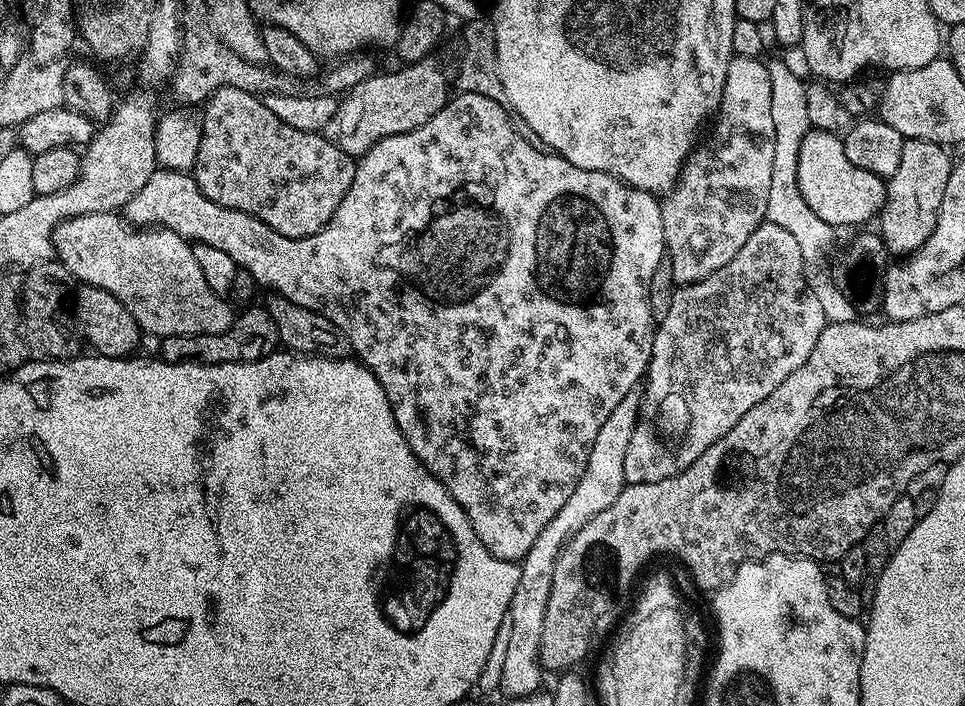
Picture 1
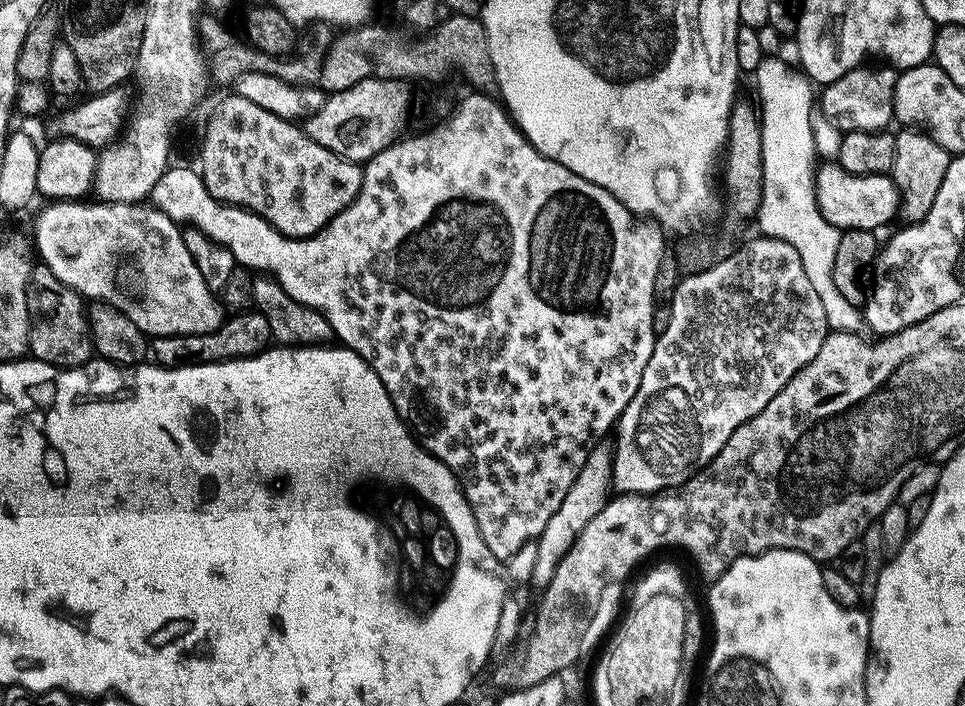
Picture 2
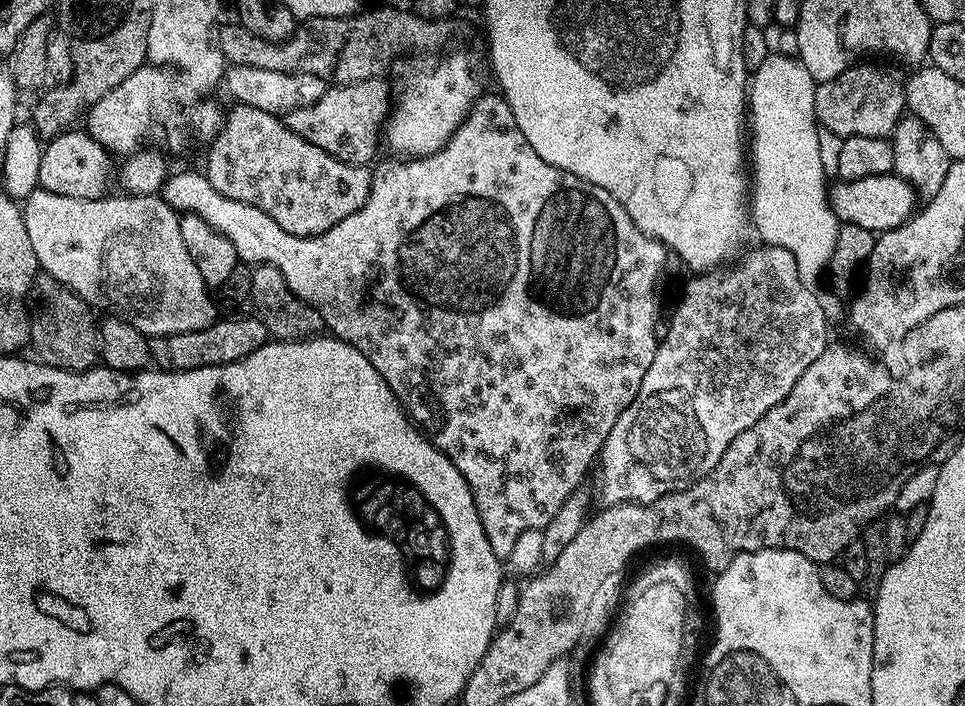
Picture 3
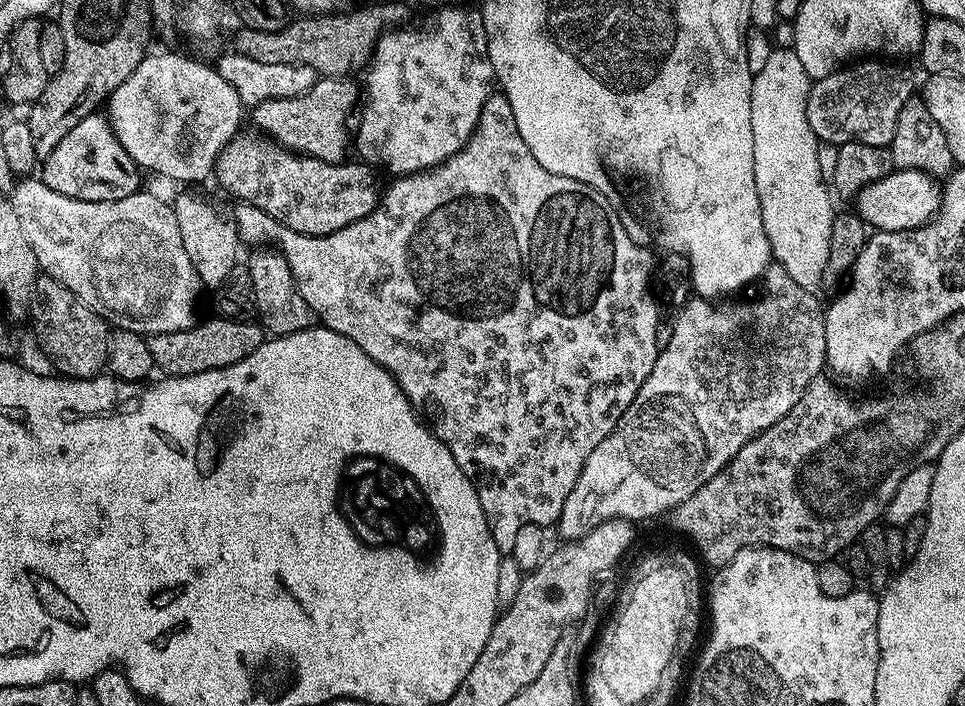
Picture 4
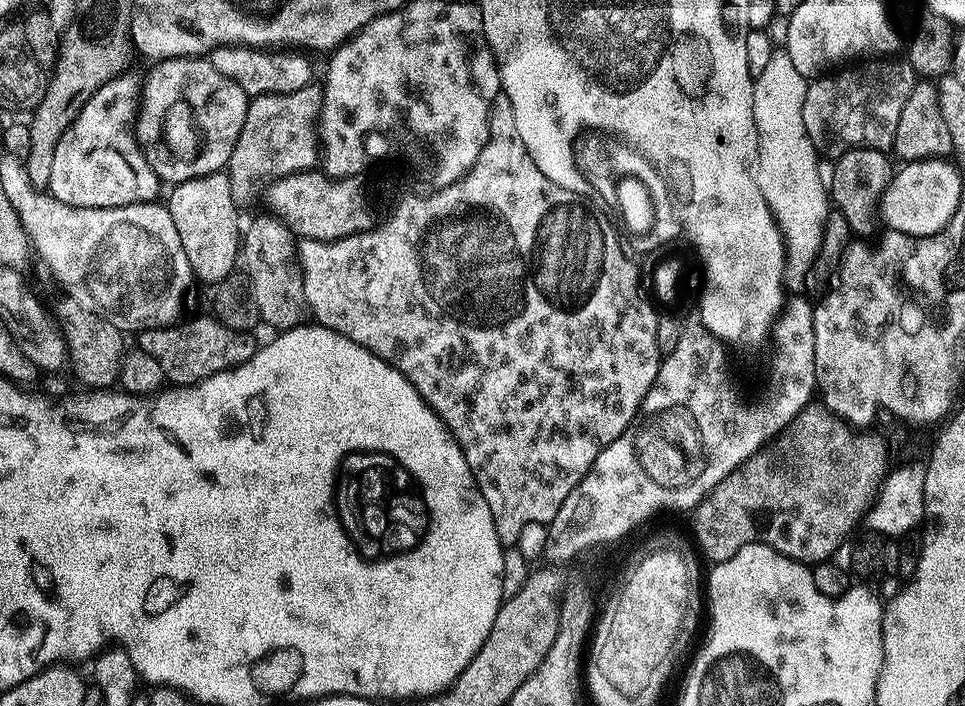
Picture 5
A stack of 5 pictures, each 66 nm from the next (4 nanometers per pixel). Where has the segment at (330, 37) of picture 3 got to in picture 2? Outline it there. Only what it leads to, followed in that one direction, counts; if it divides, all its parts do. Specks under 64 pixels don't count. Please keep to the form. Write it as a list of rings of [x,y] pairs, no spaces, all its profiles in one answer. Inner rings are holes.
[[[201,15],[198,20],[198,40],[206,53],[208,59],[206,72],[213,85],[228,84],[228,86],[232,86],[235,85],[236,80],[248,74],[270,74],[287,84],[299,84],[301,86],[312,86],[319,81],[322,59],[320,52],[308,52],[305,56],[294,54],[289,58],[271,56],[265,52],[260,52],[247,43],[244,45],[230,29],[224,28],[219,15],[204,15]]]

